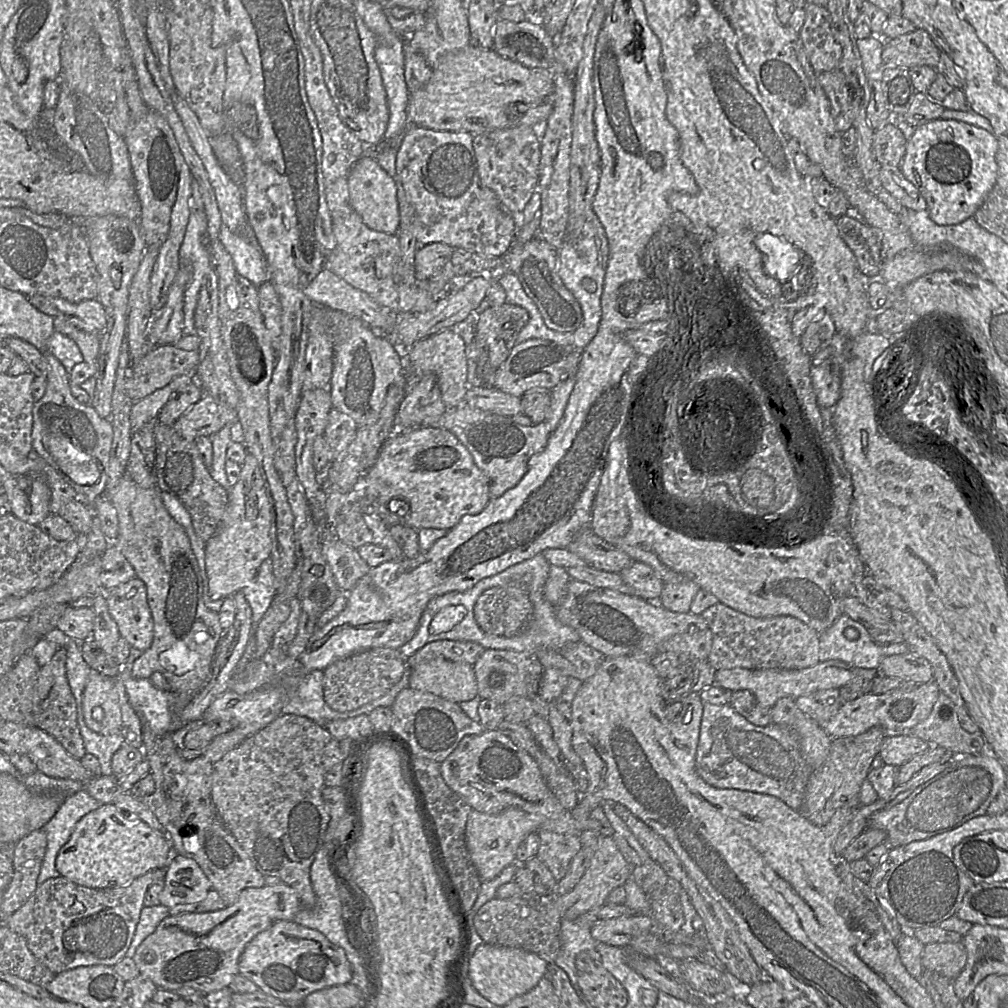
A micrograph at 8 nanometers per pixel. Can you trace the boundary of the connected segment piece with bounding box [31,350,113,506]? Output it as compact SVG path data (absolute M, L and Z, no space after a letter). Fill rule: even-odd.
M48 350L43 352L47 363L46 391L42 398L35 402L33 407L32 445L34 452L48 465L57 470L76 491L76 501L92 506L98 496L106 490L107 475L105 473L109 464L110 452L113 443L113 427L107 419L99 416L90 405L81 404L71 393L71 380L63 364ZM68 444L83 451L99 462L102 475L96 484L81 485L73 482L64 474L66 464L80 465L68 456Z

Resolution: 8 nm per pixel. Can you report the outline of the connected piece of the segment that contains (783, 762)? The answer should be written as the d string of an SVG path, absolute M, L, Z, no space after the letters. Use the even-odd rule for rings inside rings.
M704 704L695 766L711 786L772 795L796 811L803 803L811 773L790 729L774 722L756 726L729 704ZM717 769L723 770L725 776L716 778Z

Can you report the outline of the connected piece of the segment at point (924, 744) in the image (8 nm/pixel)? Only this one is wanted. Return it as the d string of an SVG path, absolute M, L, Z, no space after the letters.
M888 735L878 755L885 765L901 767L915 756L928 751L931 746L927 741L911 735Z

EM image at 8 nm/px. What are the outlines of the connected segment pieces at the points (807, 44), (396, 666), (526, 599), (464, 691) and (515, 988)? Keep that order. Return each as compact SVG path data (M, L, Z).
M806 5L806 17L798 32L801 46L816 74L835 69L842 56L842 48L835 40L826 7Z
M373 648L338 660L323 671L323 695L327 705L338 712L355 710L384 696L403 676L406 658L397 649Z
M514 579L504 586L486 589L478 597L473 614L479 627L487 634L513 637L524 632L534 619L534 607L528 592L528 579Z
M443 657L431 659L413 668L408 687L457 704L477 698L473 665Z
M483 943L468 959L468 978L487 1000L500 1007L533 989L546 975L549 962L535 953L514 947Z

